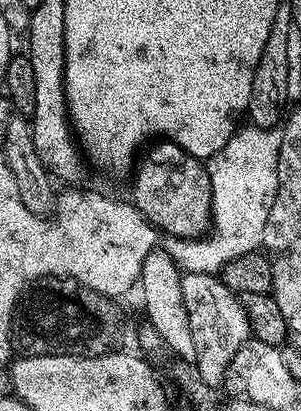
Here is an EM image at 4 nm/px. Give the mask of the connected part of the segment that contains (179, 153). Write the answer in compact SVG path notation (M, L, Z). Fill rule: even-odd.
M158 139L153 145L154 149L147 148L141 154L133 170L134 186L130 189L131 195L129 194L132 203L155 229L165 236L167 233L167 238L203 236L212 221L210 176L206 173L205 164L188 151L184 151L174 141Z

